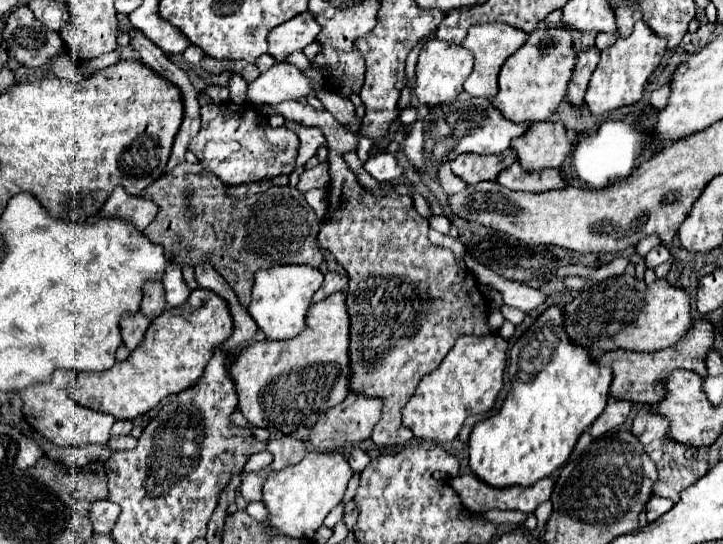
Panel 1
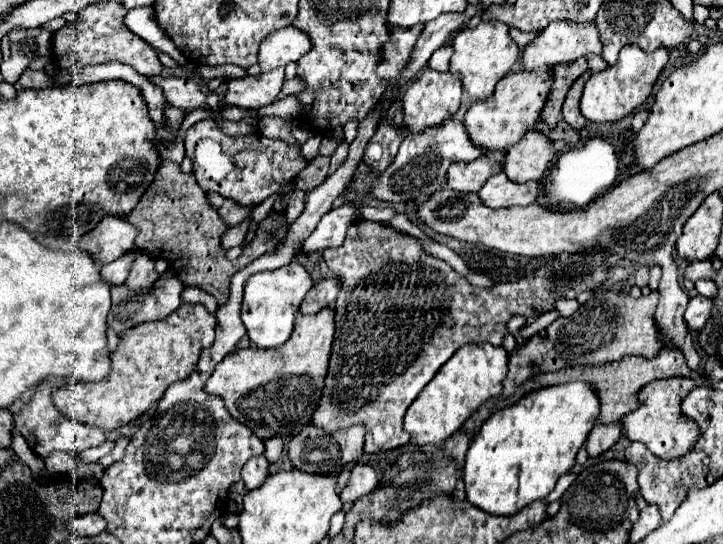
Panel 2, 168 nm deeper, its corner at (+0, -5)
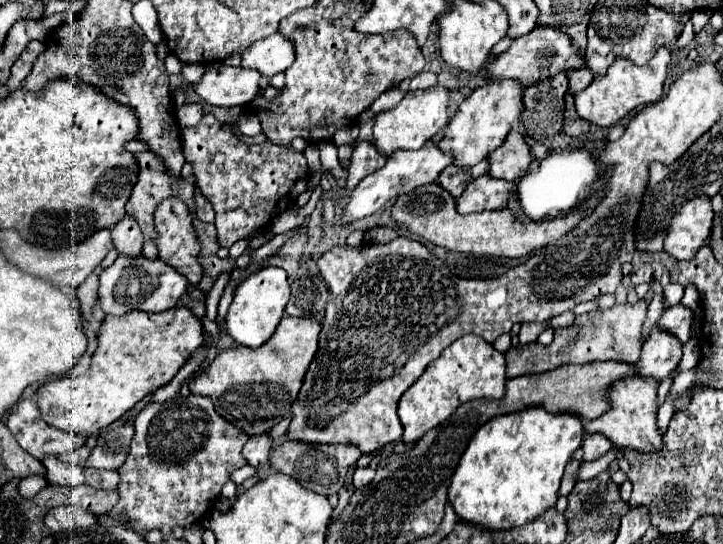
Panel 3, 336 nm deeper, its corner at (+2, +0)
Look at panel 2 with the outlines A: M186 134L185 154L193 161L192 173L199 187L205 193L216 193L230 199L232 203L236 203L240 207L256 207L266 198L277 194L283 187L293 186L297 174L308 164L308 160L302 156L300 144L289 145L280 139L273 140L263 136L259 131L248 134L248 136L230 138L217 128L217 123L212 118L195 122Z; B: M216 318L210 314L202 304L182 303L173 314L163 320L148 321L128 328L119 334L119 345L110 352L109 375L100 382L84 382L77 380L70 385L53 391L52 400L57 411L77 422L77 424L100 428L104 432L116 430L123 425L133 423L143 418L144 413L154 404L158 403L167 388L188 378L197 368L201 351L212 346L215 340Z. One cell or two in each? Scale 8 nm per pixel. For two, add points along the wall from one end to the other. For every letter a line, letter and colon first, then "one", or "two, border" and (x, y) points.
A: one
B: one

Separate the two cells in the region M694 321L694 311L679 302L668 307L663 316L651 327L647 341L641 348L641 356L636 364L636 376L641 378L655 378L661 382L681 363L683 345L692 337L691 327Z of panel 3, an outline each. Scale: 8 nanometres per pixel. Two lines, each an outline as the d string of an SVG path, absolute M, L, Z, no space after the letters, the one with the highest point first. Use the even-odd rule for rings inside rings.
M681 302L668 307L658 320L660 327L678 337L684 344L692 337L691 327L693 321L694 311Z
M659 322L655 323L641 348L636 376L655 378L661 382L681 363L683 345L678 337L660 327Z

